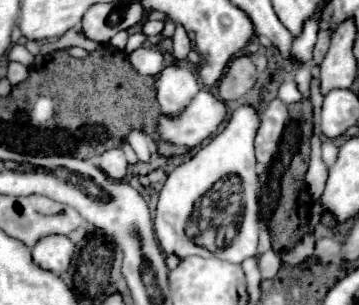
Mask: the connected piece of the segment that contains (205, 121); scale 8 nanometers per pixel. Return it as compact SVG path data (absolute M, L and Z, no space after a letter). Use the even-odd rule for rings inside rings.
M200 91L178 115L158 115L158 141L196 147L210 139L226 115L226 107L212 93Z

